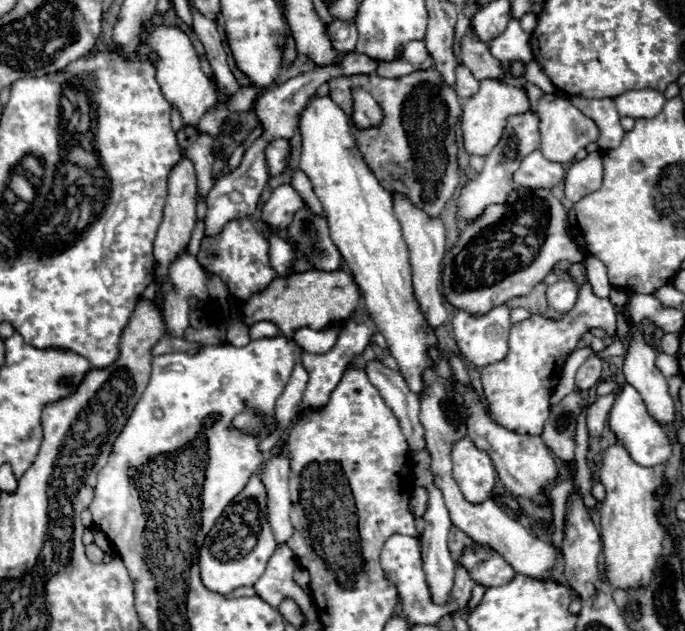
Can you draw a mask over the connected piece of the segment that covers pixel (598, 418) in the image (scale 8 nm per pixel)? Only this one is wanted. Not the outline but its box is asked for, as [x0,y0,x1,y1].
[586,391,616,439]

